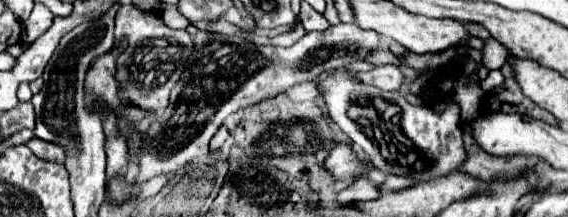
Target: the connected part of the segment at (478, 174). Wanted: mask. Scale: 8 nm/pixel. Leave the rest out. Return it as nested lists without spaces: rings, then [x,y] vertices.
[[[465,129],[465,133],[463,133],[463,143],[465,143],[467,159],[465,159],[465,163],[459,165],[457,171],[465,173],[477,181],[483,181],[483,183],[489,183],[495,177],[511,179],[511,177],[517,177],[519,173],[523,173],[527,167],[537,165],[535,157],[521,157],[521,155],[495,157],[495,155],[489,155],[487,151],[483,151],[479,147],[479,143],[473,139],[469,129]]]

